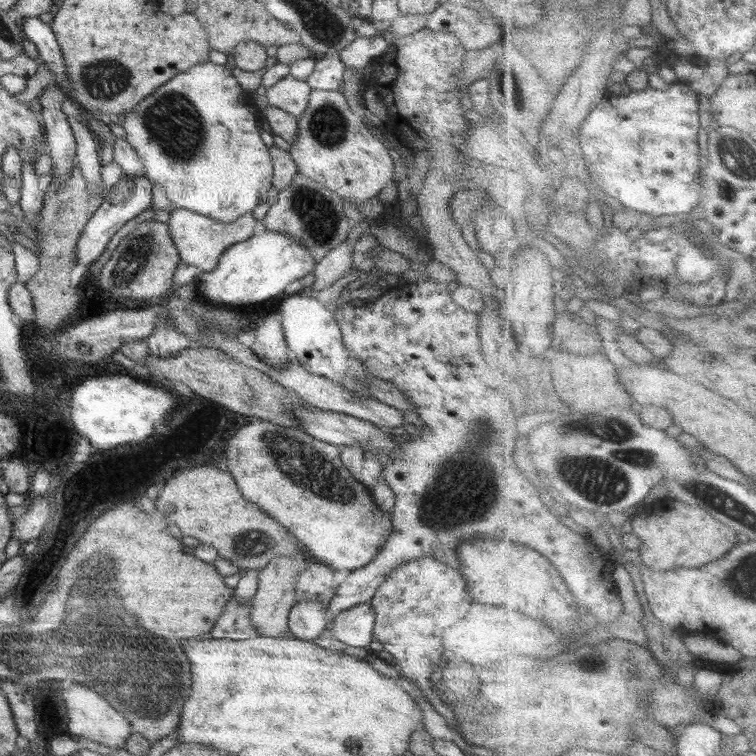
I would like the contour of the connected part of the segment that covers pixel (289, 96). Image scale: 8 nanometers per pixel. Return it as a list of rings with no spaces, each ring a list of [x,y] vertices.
[[[289,74],[267,87],[268,103],[298,118],[308,106],[311,86]]]

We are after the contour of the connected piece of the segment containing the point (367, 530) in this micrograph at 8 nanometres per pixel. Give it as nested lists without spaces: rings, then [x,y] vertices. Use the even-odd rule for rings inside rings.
[[[253,419],[248,426],[239,428],[226,442],[224,454],[228,472],[234,477],[240,492],[257,504],[283,528],[288,528],[298,542],[307,548],[314,561],[329,565],[333,570],[350,570],[366,566],[386,544],[392,534],[391,513],[385,513],[374,502],[366,488],[342,464],[335,444],[312,438],[299,428],[278,425],[263,419]]]

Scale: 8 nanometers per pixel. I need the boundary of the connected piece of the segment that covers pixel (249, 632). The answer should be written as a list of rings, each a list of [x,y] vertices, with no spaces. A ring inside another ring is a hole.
[[[232,596],[232,600],[224,607],[222,614],[217,618],[212,627],[212,638],[232,638],[232,640],[244,640],[244,638],[256,638],[259,634],[250,616],[251,603],[241,603]]]

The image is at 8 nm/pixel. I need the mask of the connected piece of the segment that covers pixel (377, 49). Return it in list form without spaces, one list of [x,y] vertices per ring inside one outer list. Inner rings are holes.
[[[387,35],[358,36],[348,48],[338,55],[340,60],[352,69],[366,68],[378,58],[384,56],[390,46]]]

